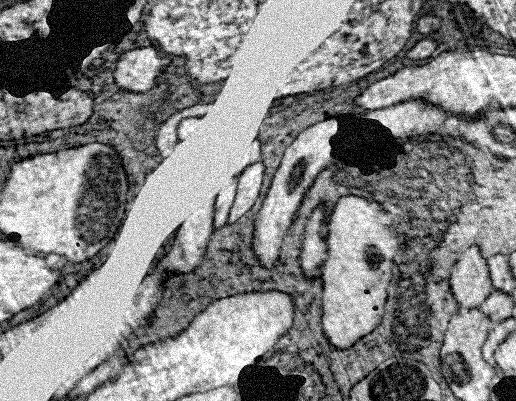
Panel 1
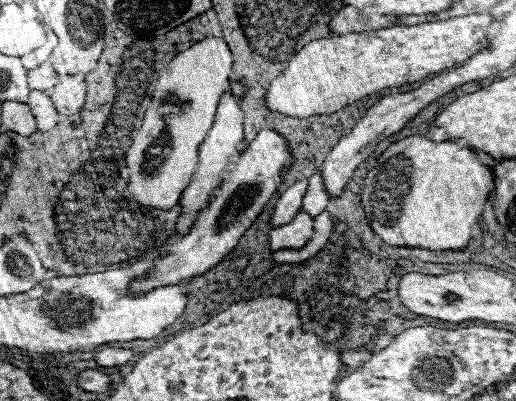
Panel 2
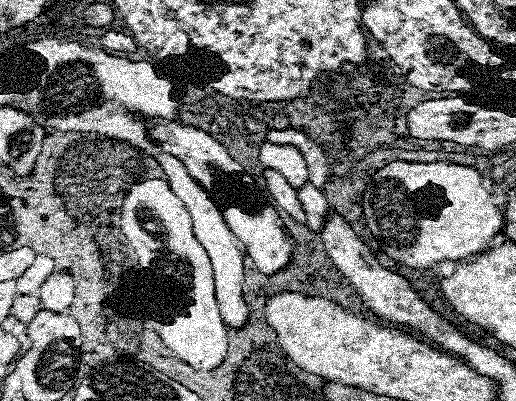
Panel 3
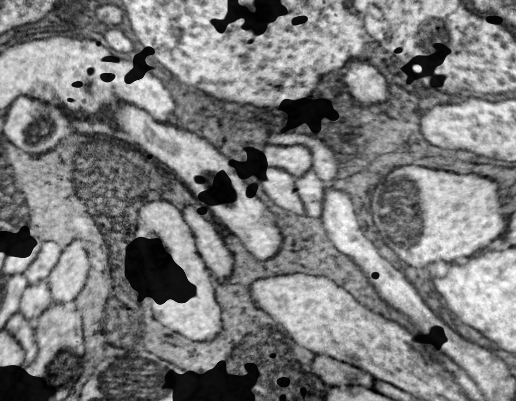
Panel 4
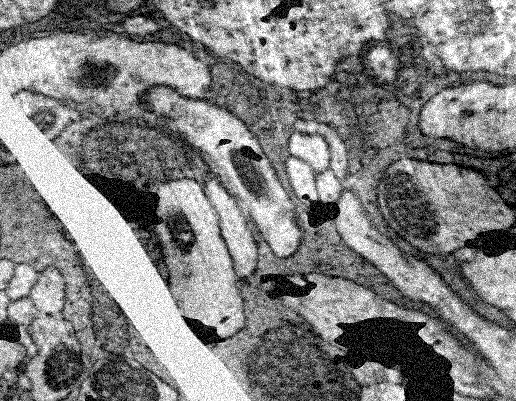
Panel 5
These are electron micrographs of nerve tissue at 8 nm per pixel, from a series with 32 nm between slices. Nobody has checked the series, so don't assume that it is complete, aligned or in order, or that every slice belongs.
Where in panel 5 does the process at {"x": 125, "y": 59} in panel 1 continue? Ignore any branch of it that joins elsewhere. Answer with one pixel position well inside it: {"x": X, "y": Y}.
{"x": 379, "y": 62}

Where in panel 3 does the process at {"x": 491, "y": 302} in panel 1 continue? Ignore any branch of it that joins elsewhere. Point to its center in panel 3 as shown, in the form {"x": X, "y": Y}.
{"x": 25, "y": 308}

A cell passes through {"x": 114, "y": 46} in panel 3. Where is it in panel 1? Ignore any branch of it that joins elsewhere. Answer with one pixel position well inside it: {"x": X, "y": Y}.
{"x": 424, "y": 49}

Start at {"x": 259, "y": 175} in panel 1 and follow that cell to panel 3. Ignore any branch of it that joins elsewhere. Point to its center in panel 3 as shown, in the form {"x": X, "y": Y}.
{"x": 283, "y": 195}

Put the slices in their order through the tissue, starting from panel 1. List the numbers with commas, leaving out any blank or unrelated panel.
1, 4, 5, 2, 3

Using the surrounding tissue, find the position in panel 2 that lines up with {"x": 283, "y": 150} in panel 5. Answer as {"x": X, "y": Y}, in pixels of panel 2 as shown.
{"x": 264, "y": 234}

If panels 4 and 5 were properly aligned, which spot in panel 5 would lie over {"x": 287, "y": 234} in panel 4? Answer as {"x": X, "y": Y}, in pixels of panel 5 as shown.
{"x": 301, "y": 229}

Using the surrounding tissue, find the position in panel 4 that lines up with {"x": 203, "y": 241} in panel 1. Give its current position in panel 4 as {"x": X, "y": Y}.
{"x": 329, "y": 226}

